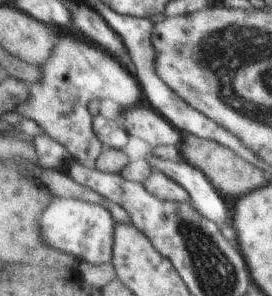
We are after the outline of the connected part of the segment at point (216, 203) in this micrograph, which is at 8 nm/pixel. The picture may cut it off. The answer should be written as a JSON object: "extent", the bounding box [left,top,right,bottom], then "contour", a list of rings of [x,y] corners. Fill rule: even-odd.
{"extent":[146,151,231,234],"contour":[[[152,151],[147,154],[146,161],[153,168],[156,167],[156,170],[163,171],[163,174],[173,178],[177,184],[184,186],[201,216],[205,216],[207,220],[220,225],[223,232],[231,234],[229,224],[227,224],[229,222],[227,202],[225,202],[223,194],[215,188],[215,185],[205,176],[202,170],[195,168],[185,160],[173,162],[173,160],[157,158]],[[225,224],[227,224],[227,228],[225,228]]]}

